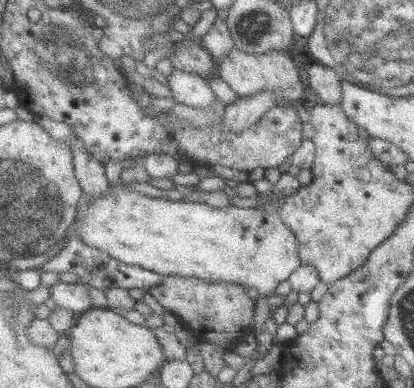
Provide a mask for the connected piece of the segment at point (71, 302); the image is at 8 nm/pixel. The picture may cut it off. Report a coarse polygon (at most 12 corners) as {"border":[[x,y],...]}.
{"border":[[57,282],[52,305],[78,315],[93,308],[93,298],[83,283]]}

